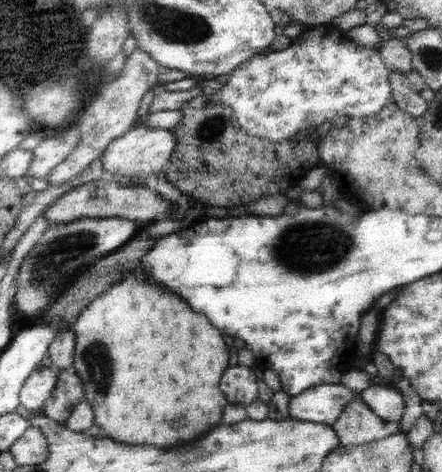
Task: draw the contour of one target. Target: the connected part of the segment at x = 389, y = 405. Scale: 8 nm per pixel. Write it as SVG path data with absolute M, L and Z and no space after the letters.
M372 384L361 392L362 402L374 411L377 417L390 423L400 421L405 412L403 395L390 385Z

